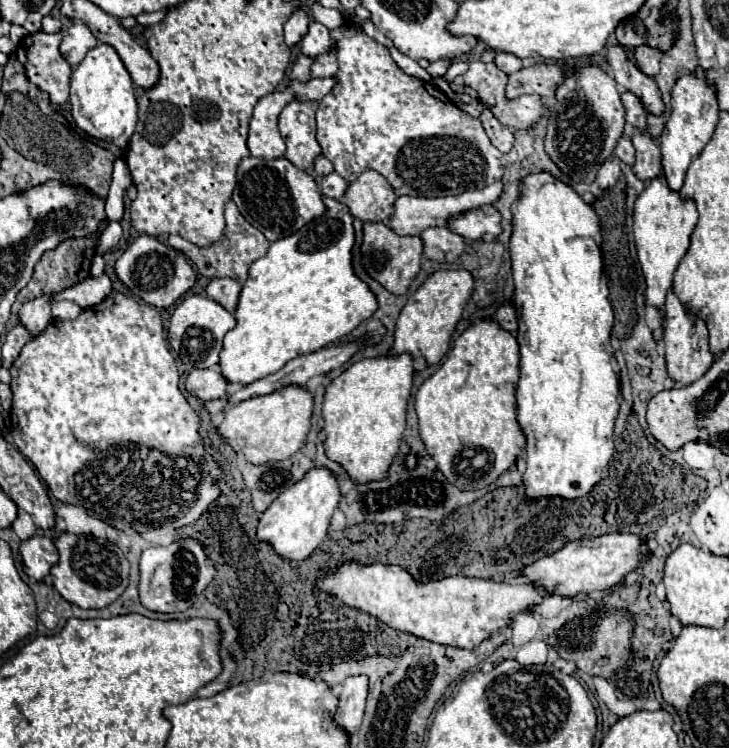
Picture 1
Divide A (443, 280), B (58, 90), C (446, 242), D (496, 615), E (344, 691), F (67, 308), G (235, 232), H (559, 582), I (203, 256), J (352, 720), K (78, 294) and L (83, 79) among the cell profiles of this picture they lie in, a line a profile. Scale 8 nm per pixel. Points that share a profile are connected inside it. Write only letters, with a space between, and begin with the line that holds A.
A
B
C
D
E J
F
G I
H
K
L

